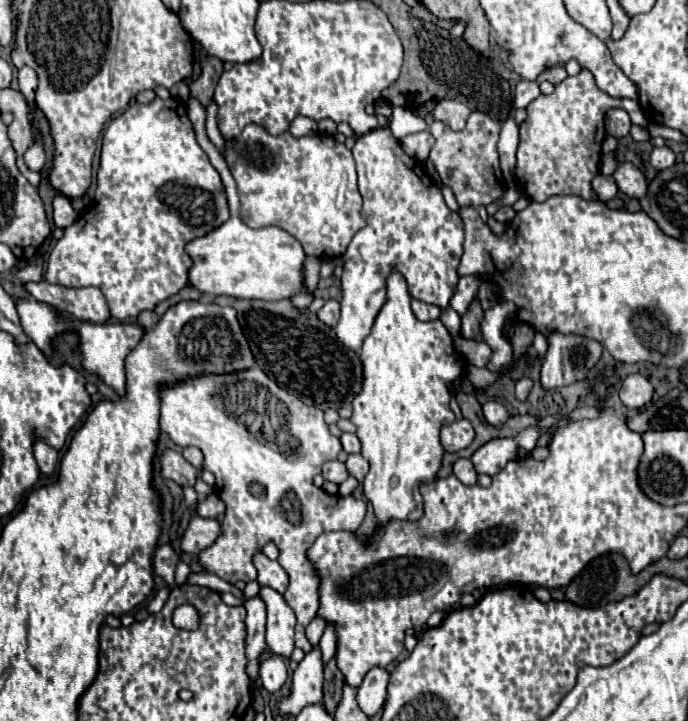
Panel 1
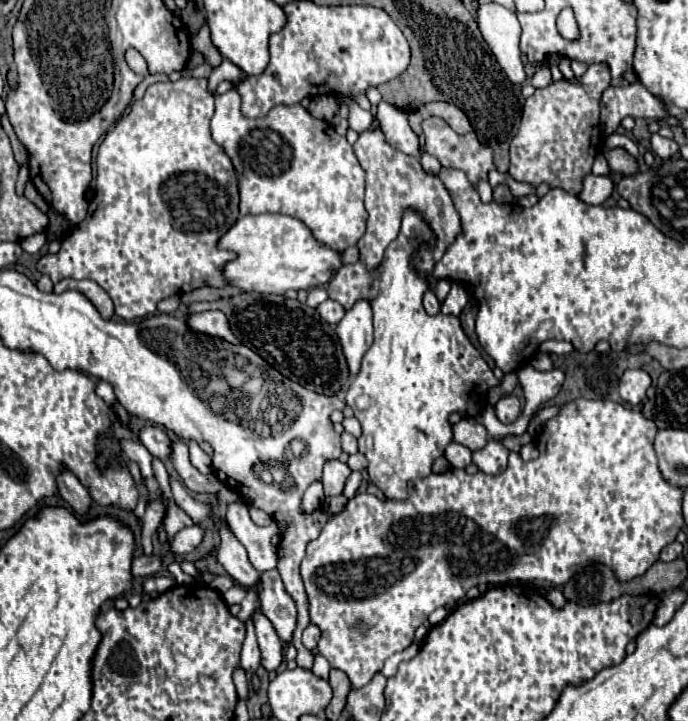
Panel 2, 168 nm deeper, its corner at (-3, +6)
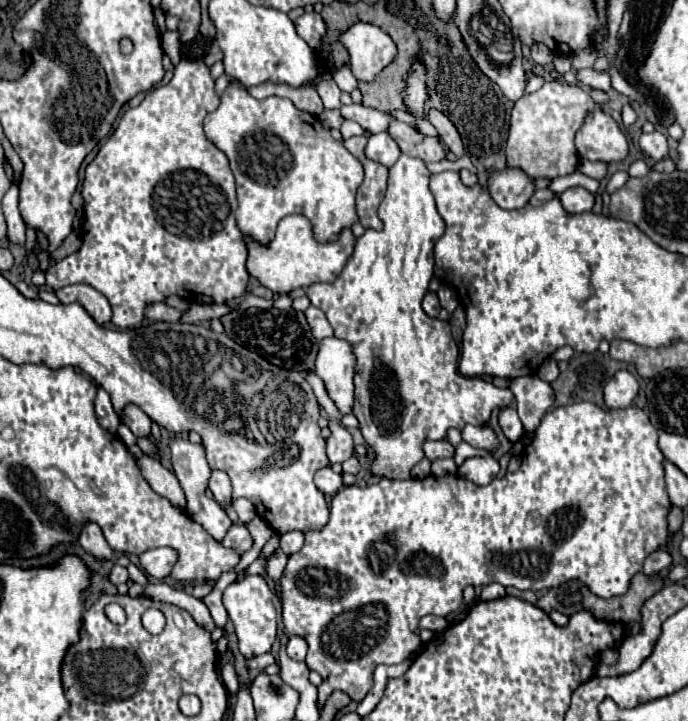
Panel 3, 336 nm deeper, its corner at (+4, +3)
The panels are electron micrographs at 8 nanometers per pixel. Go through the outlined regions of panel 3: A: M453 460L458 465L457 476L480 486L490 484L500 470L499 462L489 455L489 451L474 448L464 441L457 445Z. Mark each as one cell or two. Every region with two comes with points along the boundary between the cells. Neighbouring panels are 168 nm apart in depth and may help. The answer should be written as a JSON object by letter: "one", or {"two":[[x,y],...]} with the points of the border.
{"A":{"two":[[488,455],[468,457],[459,467]]}}

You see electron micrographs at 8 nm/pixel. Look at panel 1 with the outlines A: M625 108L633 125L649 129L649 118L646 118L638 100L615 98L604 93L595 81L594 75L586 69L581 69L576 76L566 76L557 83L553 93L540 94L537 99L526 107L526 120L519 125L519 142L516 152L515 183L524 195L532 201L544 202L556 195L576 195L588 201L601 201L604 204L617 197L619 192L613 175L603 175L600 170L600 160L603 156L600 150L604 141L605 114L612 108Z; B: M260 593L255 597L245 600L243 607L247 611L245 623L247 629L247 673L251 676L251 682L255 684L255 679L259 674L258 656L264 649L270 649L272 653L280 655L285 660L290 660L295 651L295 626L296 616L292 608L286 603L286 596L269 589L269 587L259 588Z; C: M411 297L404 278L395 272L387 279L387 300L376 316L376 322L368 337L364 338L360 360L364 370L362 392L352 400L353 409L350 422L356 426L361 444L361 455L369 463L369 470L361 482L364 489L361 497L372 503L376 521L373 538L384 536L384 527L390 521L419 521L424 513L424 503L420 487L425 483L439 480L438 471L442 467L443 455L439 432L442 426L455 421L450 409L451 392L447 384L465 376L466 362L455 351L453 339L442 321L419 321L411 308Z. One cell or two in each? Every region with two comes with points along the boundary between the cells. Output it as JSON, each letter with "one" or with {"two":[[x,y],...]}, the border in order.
{"A":{"two":[[599,172],[591,180],[591,186],[599,199]]},"B":{"two":[[259,594],[266,609],[264,640],[267,647]]},"C":"one"}

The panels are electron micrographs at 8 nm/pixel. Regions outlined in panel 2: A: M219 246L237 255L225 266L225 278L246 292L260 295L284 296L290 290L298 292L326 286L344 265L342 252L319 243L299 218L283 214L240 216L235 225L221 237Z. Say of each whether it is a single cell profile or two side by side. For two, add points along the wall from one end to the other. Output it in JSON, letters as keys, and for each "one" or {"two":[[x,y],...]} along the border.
{"A":"one"}

